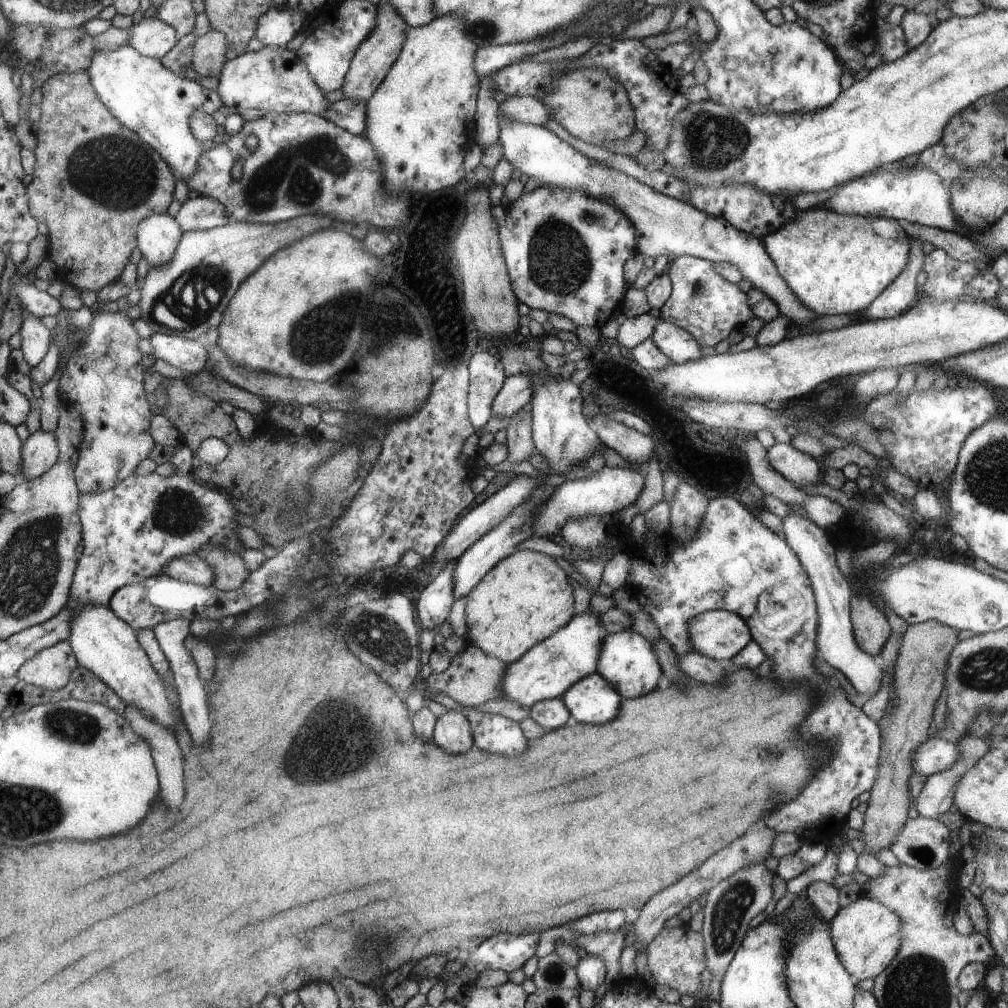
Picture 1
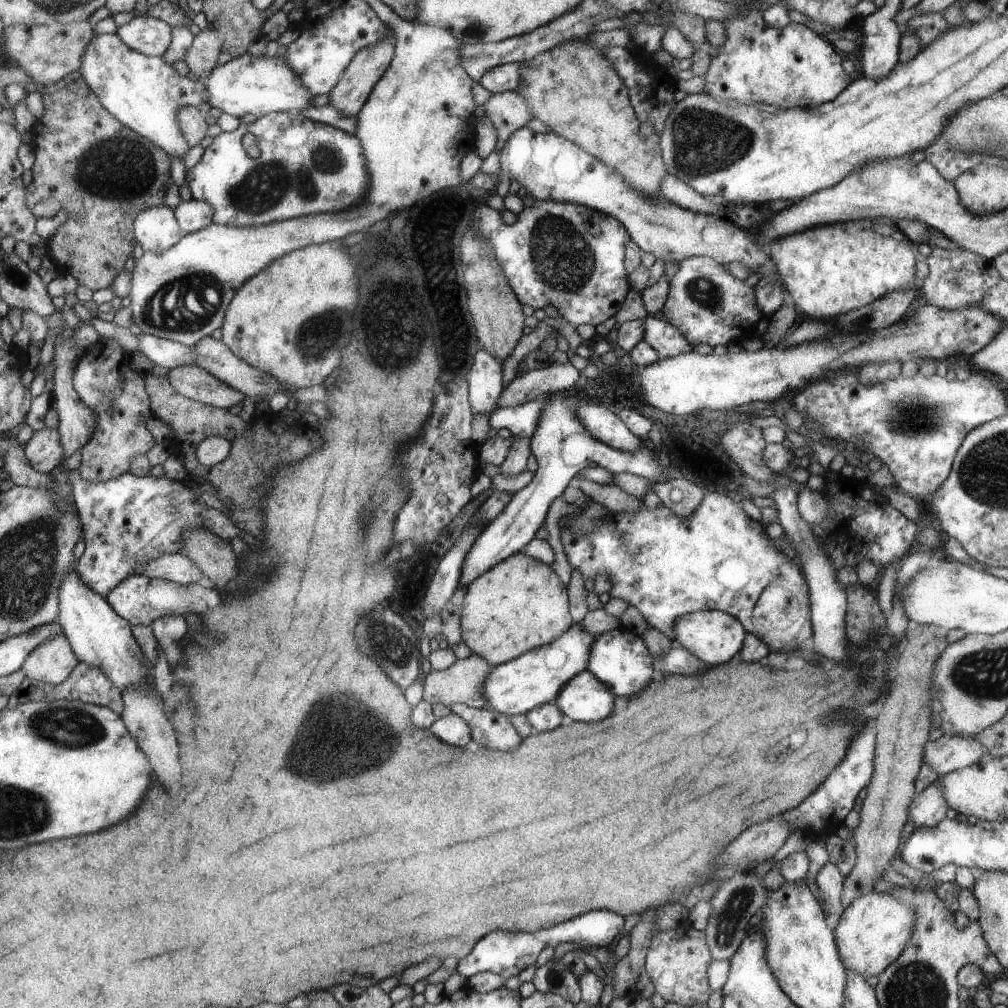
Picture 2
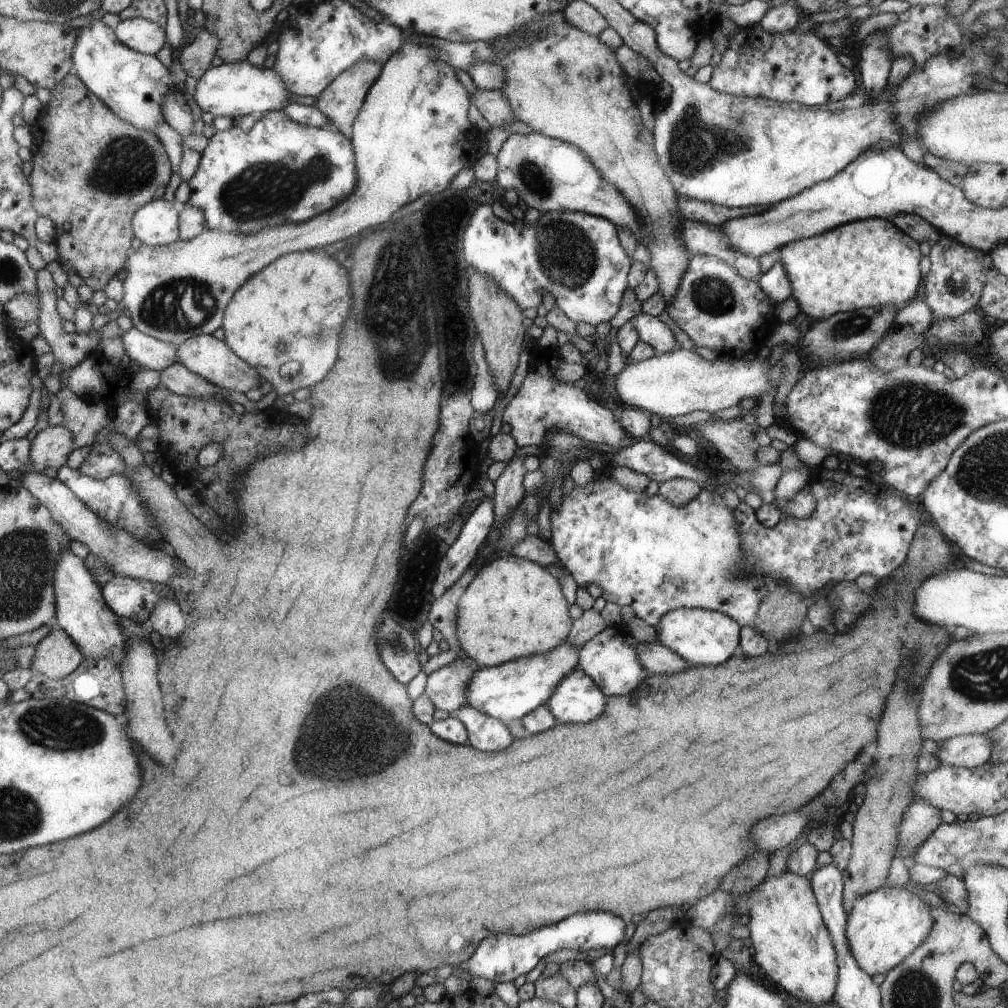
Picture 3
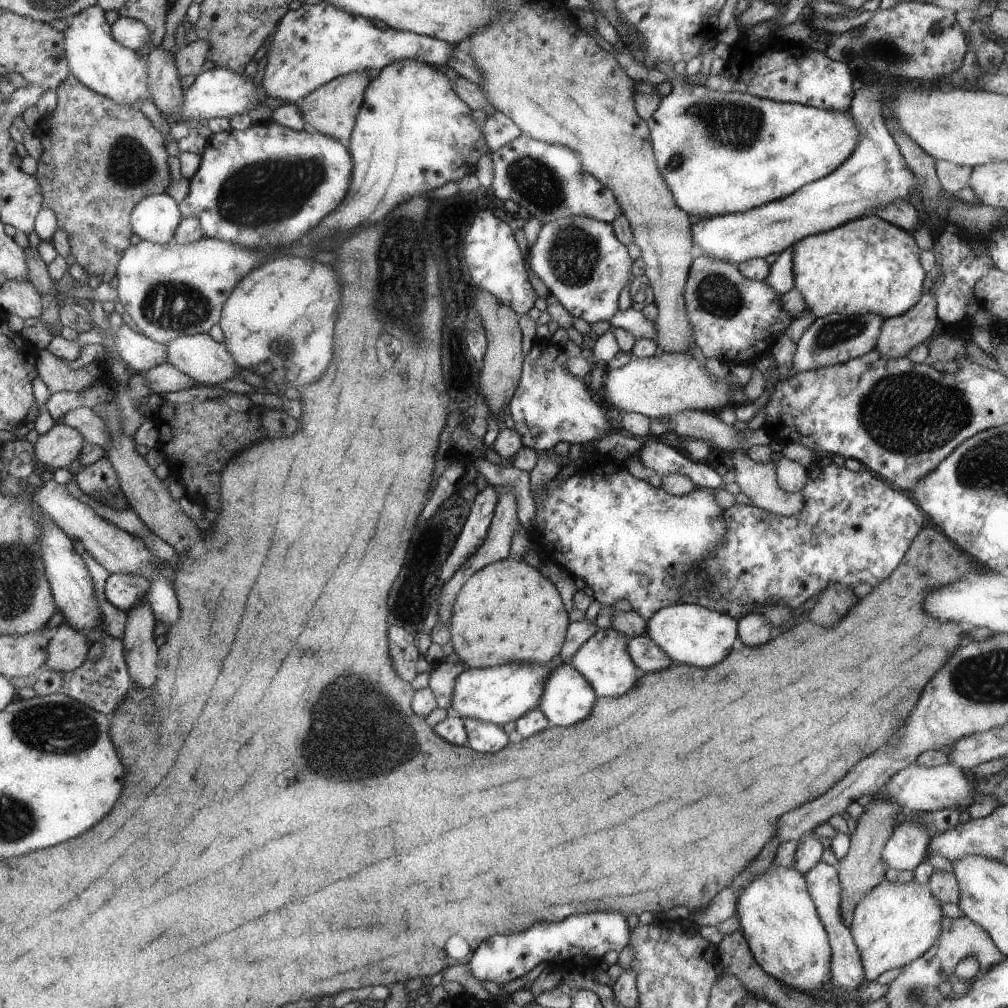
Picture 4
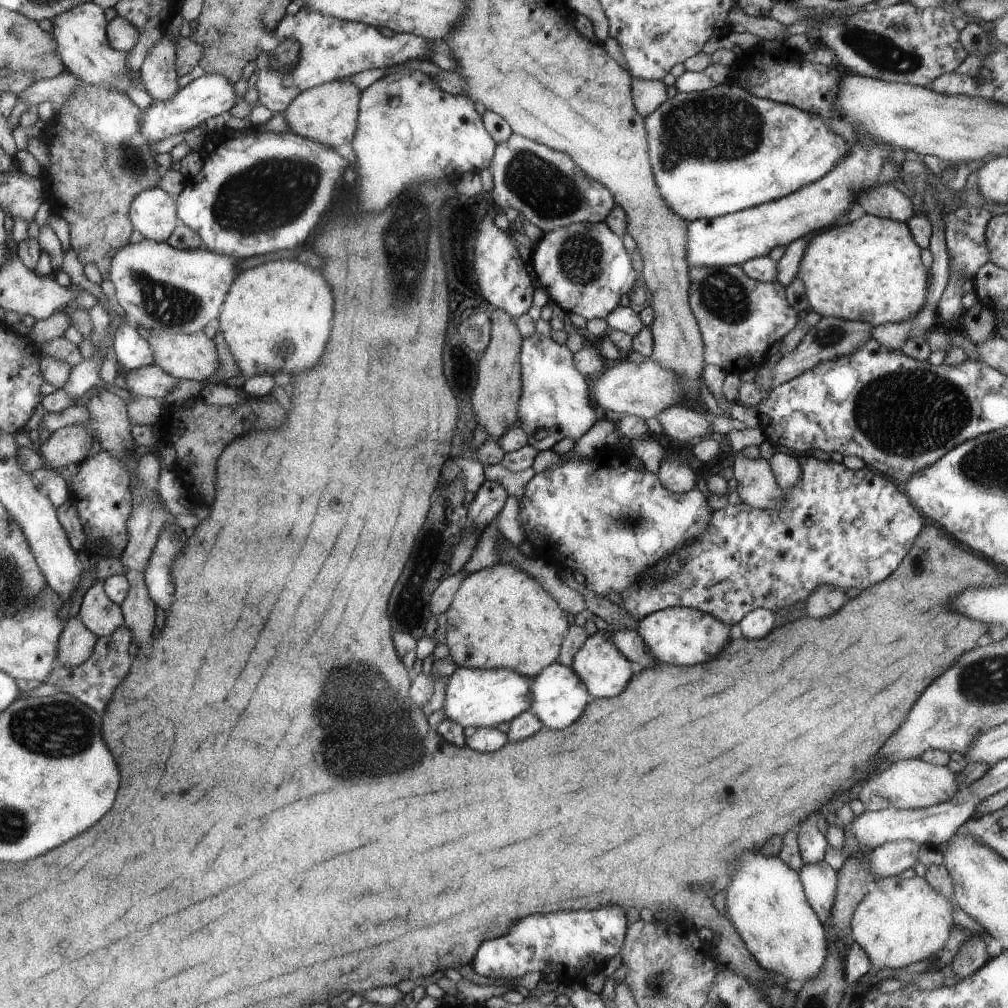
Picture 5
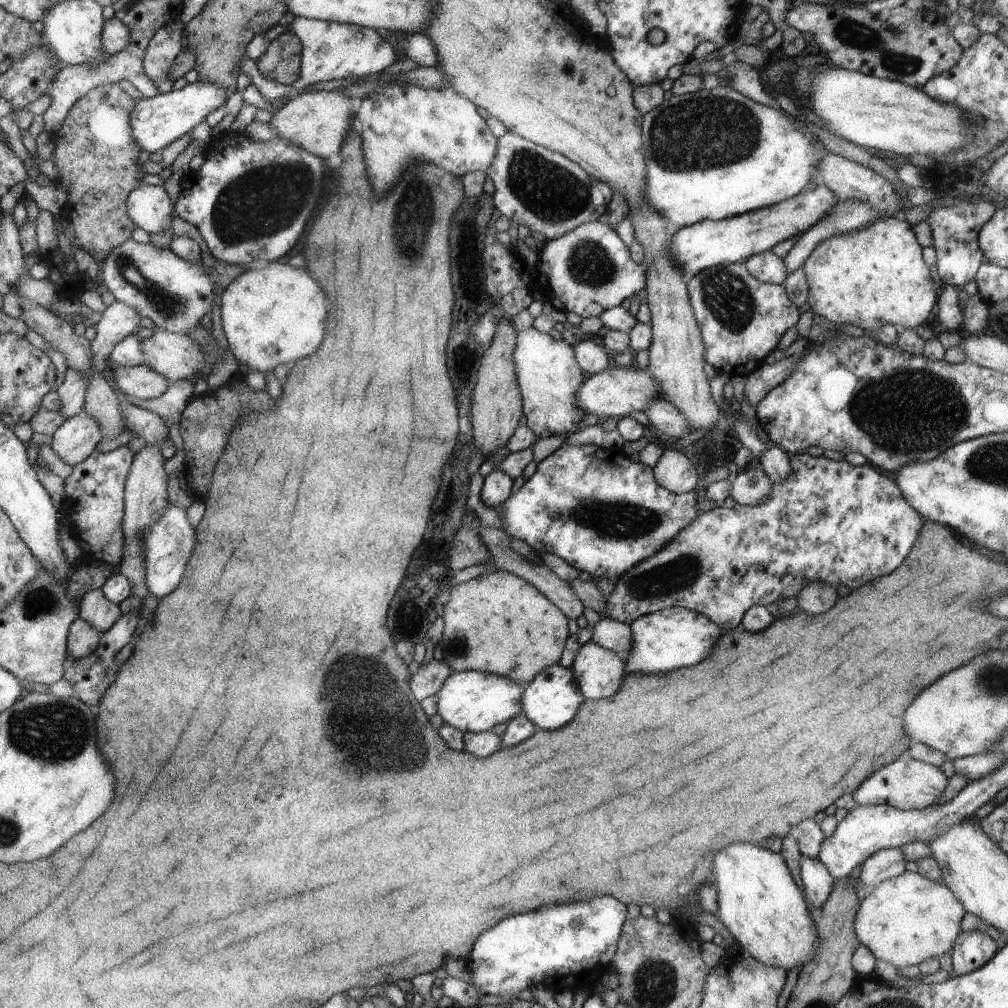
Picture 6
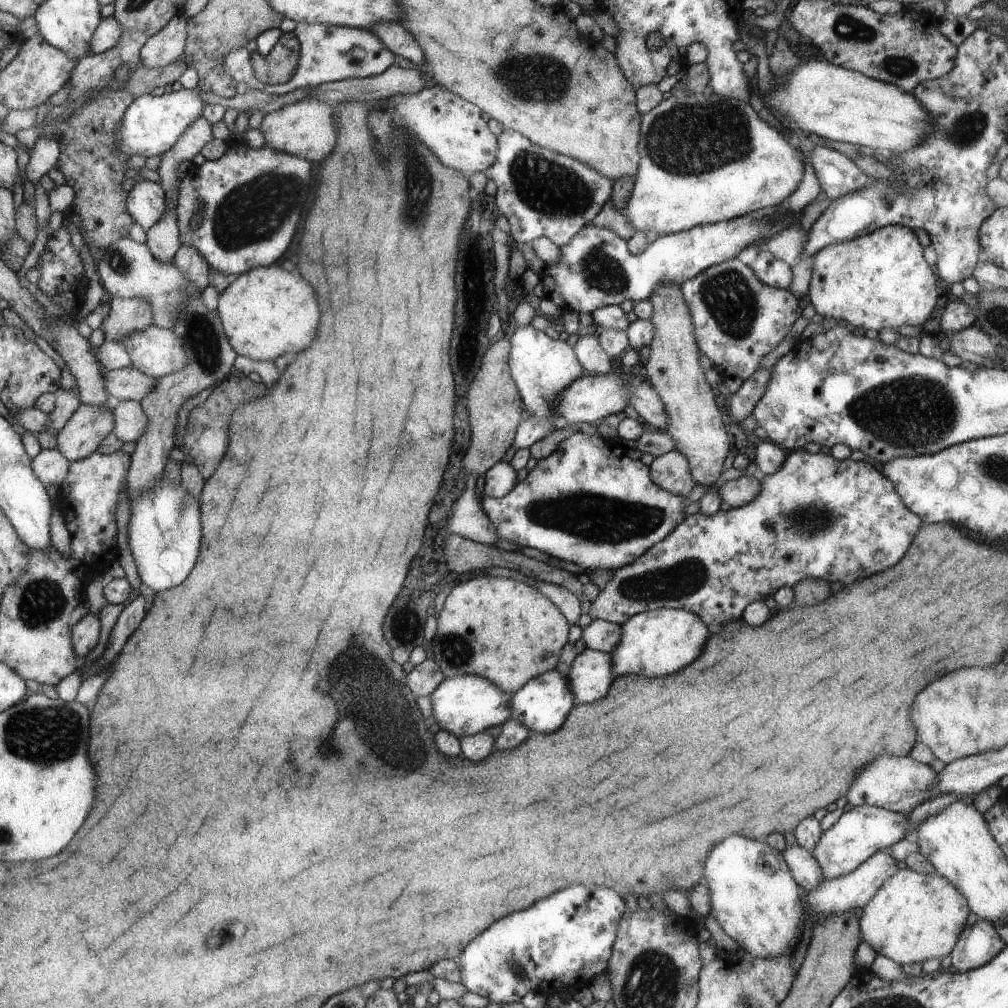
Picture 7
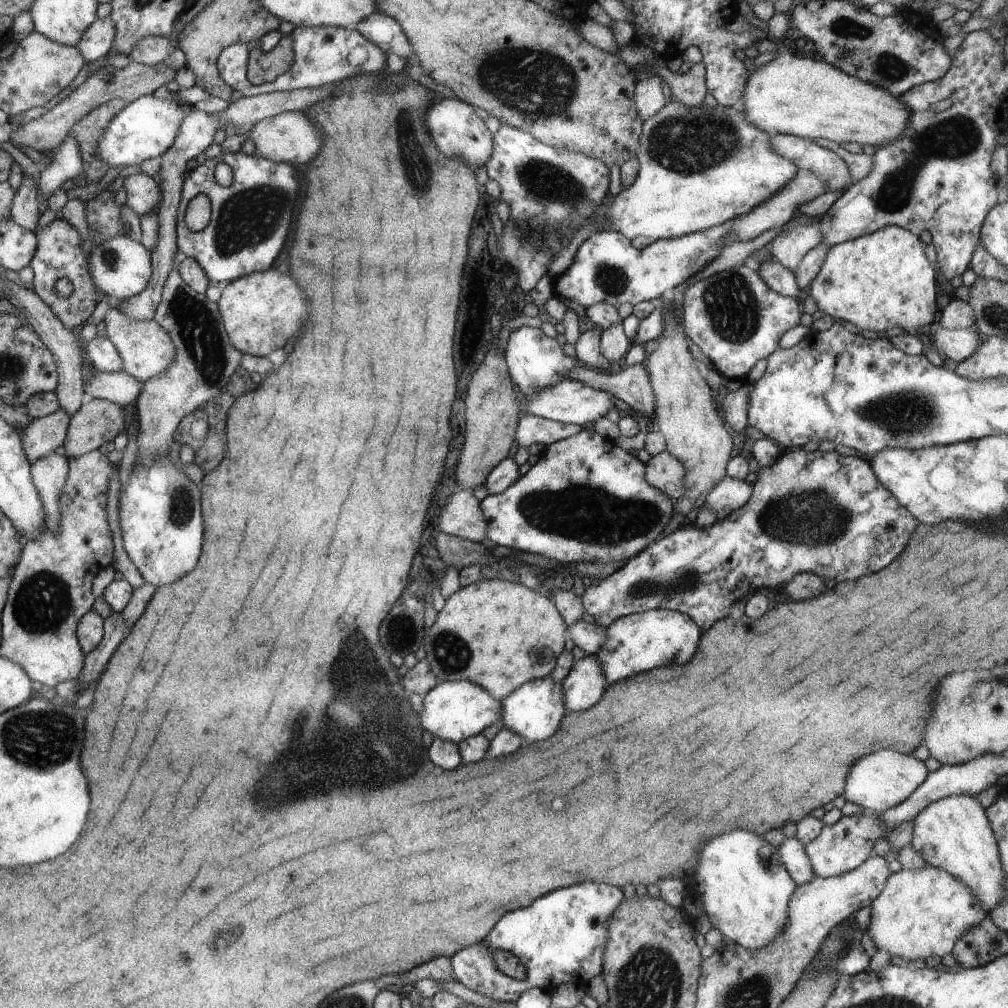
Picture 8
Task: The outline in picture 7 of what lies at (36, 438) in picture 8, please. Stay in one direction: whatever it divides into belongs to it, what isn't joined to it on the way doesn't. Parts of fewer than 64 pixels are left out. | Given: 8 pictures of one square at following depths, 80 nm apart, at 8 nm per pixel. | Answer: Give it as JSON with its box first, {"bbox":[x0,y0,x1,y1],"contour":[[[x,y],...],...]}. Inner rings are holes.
{"bbox":[42,387,82,437],"contour":[[[60,387],[56,392],[56,405],[49,412],[49,422],[42,433],[52,434],[54,437],[68,422],[68,419],[79,409],[82,404],[79,399],[79,390],[76,387],[65,389]]]}

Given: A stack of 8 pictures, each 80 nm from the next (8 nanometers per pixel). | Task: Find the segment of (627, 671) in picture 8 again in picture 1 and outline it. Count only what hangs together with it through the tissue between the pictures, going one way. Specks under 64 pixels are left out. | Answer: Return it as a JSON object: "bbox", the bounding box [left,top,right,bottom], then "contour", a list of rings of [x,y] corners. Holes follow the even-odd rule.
{"bbox":[687,609,753,660],"contour":[[[718,609],[696,615],[687,624],[694,652],[714,660],[732,659],[753,640],[752,630],[738,613]]]}

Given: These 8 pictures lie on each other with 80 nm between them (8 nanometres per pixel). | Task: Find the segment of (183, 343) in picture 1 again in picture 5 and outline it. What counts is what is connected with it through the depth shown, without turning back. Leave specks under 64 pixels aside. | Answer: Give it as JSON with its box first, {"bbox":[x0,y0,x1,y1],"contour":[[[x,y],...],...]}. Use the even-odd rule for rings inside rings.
{"bbox":[114,321,154,371],"contour":[[[129,321],[118,330],[114,339],[114,352],[120,371],[131,371],[154,364],[154,355],[146,335]]]}

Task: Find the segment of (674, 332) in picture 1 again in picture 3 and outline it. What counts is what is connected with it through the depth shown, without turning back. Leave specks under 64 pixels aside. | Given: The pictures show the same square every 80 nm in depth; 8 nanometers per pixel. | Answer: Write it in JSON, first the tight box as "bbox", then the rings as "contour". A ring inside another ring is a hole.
{"bbox":[628,312,680,356],"contour":[[[640,312],[638,316],[630,318],[628,322],[636,328],[639,341],[652,346],[659,356],[666,354],[666,352],[673,352],[676,348],[680,348],[674,332],[660,318]]]}

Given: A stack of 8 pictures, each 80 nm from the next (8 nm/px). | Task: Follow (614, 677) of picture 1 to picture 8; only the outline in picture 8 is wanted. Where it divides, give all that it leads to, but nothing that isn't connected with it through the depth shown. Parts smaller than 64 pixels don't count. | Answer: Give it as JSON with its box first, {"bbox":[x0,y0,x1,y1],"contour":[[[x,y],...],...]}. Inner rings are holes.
{"bbox":[561,654,609,713],"contour":[[[586,654],[574,661],[571,671],[561,683],[568,713],[594,706],[609,686],[599,658]]]}

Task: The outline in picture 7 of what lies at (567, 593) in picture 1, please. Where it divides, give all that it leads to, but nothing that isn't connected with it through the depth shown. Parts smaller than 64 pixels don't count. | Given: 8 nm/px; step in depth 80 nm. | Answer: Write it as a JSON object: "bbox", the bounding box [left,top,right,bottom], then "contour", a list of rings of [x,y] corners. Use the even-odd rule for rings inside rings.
{"bbox":[430,575,571,694],"contour":[[[476,575],[466,581],[457,581],[436,618],[437,632],[430,652],[434,654],[433,659],[445,678],[482,675],[504,692],[512,694],[533,678],[557,668],[571,626],[561,609],[536,587],[525,584],[522,580],[491,575]]]}

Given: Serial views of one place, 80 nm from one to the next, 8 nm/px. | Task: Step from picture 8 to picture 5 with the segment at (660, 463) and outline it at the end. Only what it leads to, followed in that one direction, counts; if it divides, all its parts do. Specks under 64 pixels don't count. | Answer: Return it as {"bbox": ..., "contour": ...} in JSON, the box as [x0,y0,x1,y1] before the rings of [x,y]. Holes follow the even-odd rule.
{"bbox":[658,454,699,494],"contour":[[[672,454],[659,466],[658,478],[670,492],[682,494],[695,488],[699,478],[678,454]]]}

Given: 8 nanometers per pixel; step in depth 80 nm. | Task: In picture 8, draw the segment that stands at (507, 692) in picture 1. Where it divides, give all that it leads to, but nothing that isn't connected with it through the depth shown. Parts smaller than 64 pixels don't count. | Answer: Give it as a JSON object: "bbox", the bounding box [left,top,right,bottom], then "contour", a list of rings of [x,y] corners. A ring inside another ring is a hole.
{"bbox":[421,680,502,744],"contour":[[[471,680],[442,681],[439,682],[428,694],[424,696],[424,709],[421,716],[421,723],[424,730],[432,733],[434,738],[438,737],[460,744],[463,740],[480,735],[485,728],[491,724],[499,723],[502,720],[502,700],[497,699],[488,689]]]}

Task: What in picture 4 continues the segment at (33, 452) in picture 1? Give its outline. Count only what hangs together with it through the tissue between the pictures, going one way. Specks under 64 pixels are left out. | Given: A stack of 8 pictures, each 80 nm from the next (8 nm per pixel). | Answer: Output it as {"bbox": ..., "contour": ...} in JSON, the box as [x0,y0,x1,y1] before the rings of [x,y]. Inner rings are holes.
{"bbox":[33,423,85,469],"contour":[[[56,423],[33,443],[37,460],[55,469],[70,468],[85,444],[82,433],[64,423]]]}

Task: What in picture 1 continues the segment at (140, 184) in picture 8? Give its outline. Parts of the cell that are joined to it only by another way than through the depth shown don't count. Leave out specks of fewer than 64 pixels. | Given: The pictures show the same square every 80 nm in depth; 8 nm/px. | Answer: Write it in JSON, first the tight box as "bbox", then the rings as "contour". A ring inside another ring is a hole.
{"bbox":[137,213,184,266],"contour":[[[154,213],[142,220],[137,230],[137,243],[142,256],[149,266],[168,265],[184,232],[173,216],[166,213]]]}

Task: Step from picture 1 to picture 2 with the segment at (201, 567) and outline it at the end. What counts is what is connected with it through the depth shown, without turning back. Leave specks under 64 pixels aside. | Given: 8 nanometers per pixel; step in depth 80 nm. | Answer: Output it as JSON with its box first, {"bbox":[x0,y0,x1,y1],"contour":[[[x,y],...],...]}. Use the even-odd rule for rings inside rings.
{"bbox":[137,553,203,585],"contour":[[[182,553],[163,554],[137,568],[137,574],[177,582],[181,585],[200,582],[203,570]]]}

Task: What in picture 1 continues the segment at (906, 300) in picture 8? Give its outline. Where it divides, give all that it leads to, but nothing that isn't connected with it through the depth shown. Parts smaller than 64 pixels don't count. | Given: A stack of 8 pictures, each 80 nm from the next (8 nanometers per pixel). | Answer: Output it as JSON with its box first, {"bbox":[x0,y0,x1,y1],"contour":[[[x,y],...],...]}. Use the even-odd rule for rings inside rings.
{"bbox":[764,207,910,316],"contour":[[[812,207],[806,209],[805,211],[800,211],[799,214],[794,217],[790,222],[786,223],[784,227],[780,228],[778,231],[774,231],[769,235],[766,235],[764,238],[765,248],[768,250],[768,253],[773,257],[774,264],[777,265],[777,268],[780,270],[780,273],[785,277],[785,281],[789,284],[789,287],[797,293],[797,297],[815,313],[818,313],[819,316],[824,316],[826,314],[850,314],[850,313],[861,313],[863,310],[866,310],[890,284],[894,278],[896,278],[902,271],[903,268],[906,268],[908,264],[908,255],[910,245],[906,238],[902,238],[900,234],[900,240],[894,240],[894,238],[884,238],[880,234],[874,232],[874,228],[870,226],[870,220],[872,216],[860,216],[860,215],[849,215],[849,214],[840,214],[835,210],[828,210],[824,207]]]}

